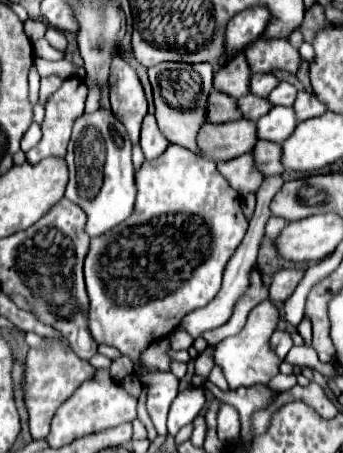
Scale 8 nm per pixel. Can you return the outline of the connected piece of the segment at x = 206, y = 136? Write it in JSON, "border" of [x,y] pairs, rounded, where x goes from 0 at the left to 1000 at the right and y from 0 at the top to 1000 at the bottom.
{"border":[[[714,260],[656,274],[598,274],[598,283],[586,283],[586,300],[574,300],[586,344],[615,349],[621,358],[679,353],[714,336],[732,336],[743,313],[743,269]]]}

